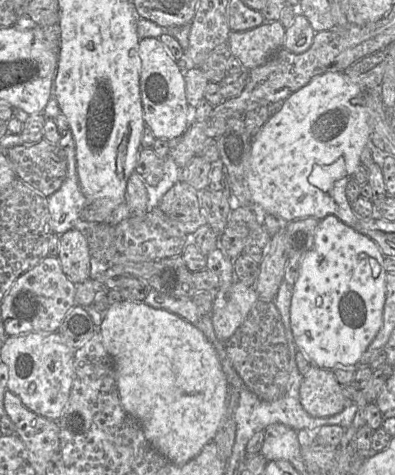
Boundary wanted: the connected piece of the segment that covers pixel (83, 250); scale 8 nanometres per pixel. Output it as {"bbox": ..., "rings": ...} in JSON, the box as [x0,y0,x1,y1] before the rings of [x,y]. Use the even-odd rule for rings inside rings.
{"bbox":[58,228,91,284],"rings":[[[76,228],[60,235],[58,259],[63,272],[75,284],[90,277],[91,254],[86,236]]]}

